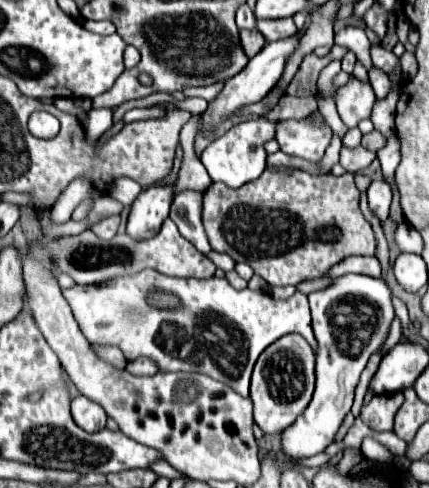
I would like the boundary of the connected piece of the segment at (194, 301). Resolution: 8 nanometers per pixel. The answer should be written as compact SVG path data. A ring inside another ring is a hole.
M144 269L138 275L124 275L118 279L108 279L106 283L98 285L74 285L62 291L64 299L68 301L74 319L78 321L84 337L90 343L100 345L118 345L128 361L138 357L148 357L158 365L158 371L188 371L188 373L204 373L220 383L226 383L238 395L248 397L250 375L258 355L272 345L276 339L288 333L300 333L310 347L316 351L316 339L310 325L310 307L306 295L296 291L288 299L274 299L270 293L252 291L252 289L234 289L226 279L210 277L210 279L178 279L166 277L154 269ZM150 289L164 289L174 293L182 299L182 307L168 311L168 309L154 309L146 303L146 293Z

